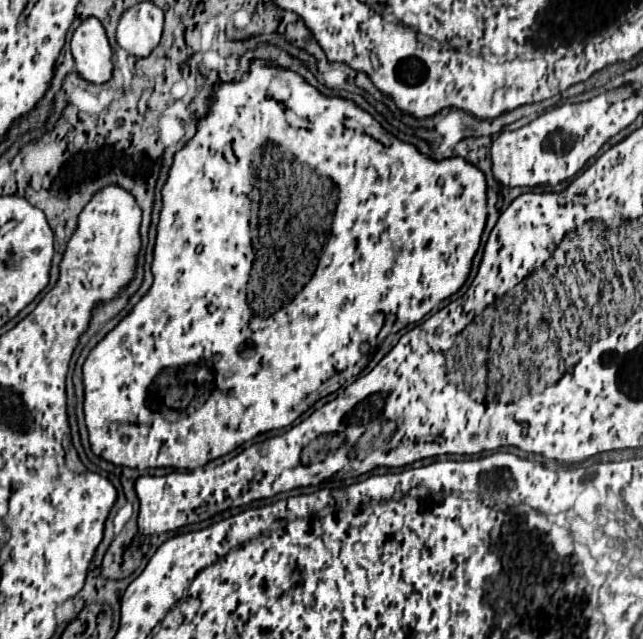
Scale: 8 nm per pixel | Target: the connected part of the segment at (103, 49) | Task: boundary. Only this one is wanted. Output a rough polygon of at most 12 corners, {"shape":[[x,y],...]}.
{"shape":[[99,19],[71,39],[75,71],[89,83],[113,77],[111,47]]}

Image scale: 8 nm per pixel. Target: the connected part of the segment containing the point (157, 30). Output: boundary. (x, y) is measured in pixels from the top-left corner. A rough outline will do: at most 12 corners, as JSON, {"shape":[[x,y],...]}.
{"shape":[[153,3],[127,9],[117,45],[147,57],[161,41],[163,11]]}

